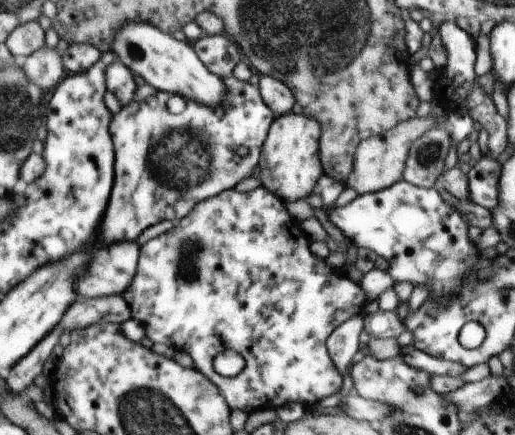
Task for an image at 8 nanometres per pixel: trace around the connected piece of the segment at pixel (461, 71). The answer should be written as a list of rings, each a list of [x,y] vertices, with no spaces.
[[[446,20],[437,30],[446,52],[446,65],[440,71],[441,86],[446,87],[441,90],[453,102],[453,107],[457,107],[458,101],[464,104],[472,82],[476,80],[473,71],[475,42],[453,20]]]

